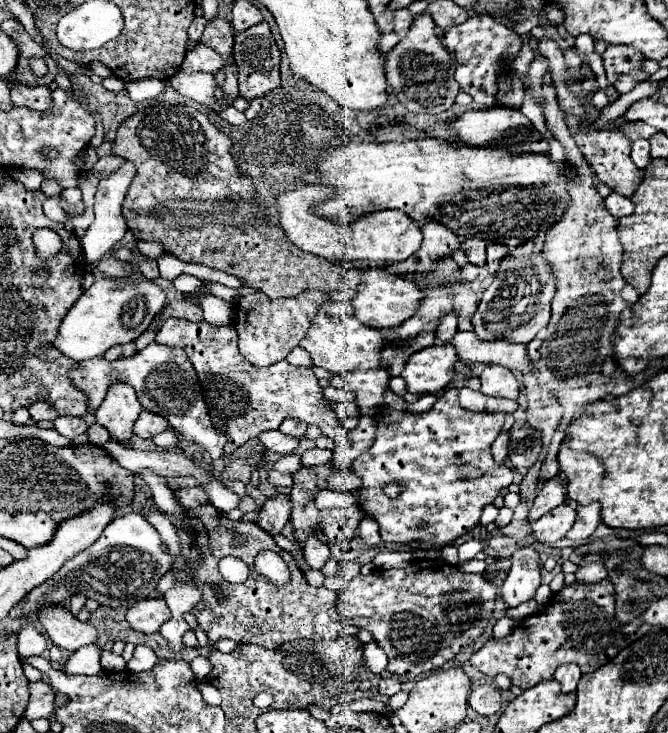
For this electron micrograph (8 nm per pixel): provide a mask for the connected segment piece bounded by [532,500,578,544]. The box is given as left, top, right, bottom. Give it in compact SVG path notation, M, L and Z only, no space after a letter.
M564 502L560 504L560 508L554 508L552 512L546 512L540 520L536 520L532 524L534 530L534 538L542 544L548 542L556 542L560 538L566 536L566 532L572 528L574 520L576 520L576 502Z

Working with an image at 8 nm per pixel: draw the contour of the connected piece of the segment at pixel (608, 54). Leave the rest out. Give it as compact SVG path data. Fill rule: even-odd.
M608 46L602 54L602 60L608 82L614 82L618 74L631 74L638 82L644 82L648 78L648 74L640 72L640 62L644 60L644 56L634 48Z

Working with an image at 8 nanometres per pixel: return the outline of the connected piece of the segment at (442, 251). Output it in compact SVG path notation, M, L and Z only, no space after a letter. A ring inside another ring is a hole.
M426 220L424 224L418 224L418 228L424 236L418 252L400 264L386 266L388 272L428 272L434 260L438 260L440 256L450 256L460 246L460 238L450 228L444 228L444 224L436 224L436 220Z

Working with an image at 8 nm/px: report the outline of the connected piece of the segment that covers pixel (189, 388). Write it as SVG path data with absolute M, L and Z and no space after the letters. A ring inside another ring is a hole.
M152 342L144 350L136 352L132 358L118 358L114 362L108 362L106 358L100 356L100 358L84 360L84 362L78 362L78 368L70 372L70 378L82 392L88 394L88 410L90 412L96 412L96 408L100 406L100 402L106 396L108 386L114 380L132 384L138 392L140 404L146 410L164 416L170 422L172 430L180 432L186 440L202 446L212 456L212 460L222 456L226 436L222 430L216 430L212 426L204 396L202 396L202 390L198 384L196 370L180 348Z

